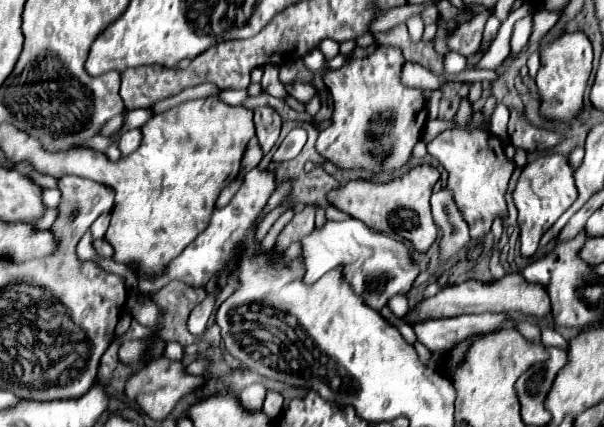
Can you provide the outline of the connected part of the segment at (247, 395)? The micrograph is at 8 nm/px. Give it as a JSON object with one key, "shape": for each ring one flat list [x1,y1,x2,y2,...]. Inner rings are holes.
{"shape":[[254,383,254,385,248,385,240,391,240,403,246,407,246,409,260,409,262,403,264,403,264,395,266,395,266,389,264,385,260,383]]}

